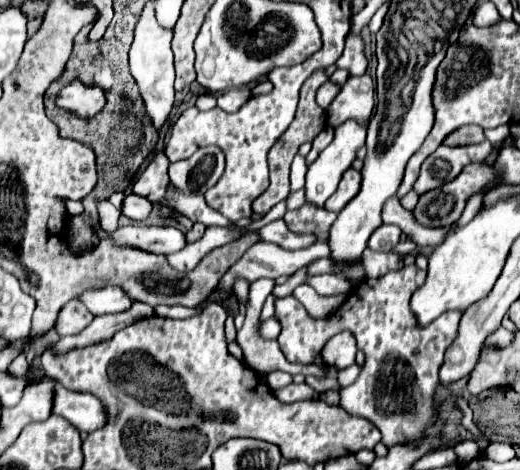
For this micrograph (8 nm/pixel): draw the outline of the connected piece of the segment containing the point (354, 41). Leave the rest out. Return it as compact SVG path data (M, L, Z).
M347 36L345 42L345 50L341 54L341 58L335 64L337 68L345 68L349 70L351 76L363 76L367 70L367 60L363 54L363 40L361 36Z

